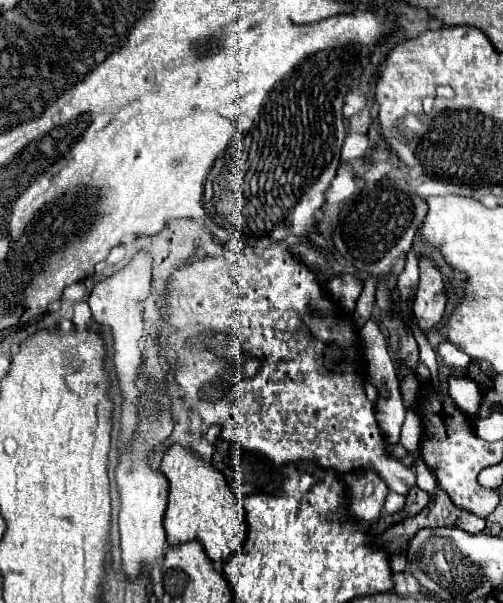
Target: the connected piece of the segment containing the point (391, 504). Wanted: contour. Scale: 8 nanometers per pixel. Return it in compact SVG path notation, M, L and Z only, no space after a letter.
M390 492L390 494L386 496L384 510L390 512L390 514L394 514L394 512L398 512L398 510L404 508L404 500L406 500L406 498L404 498L402 494L394 494L394 492Z

